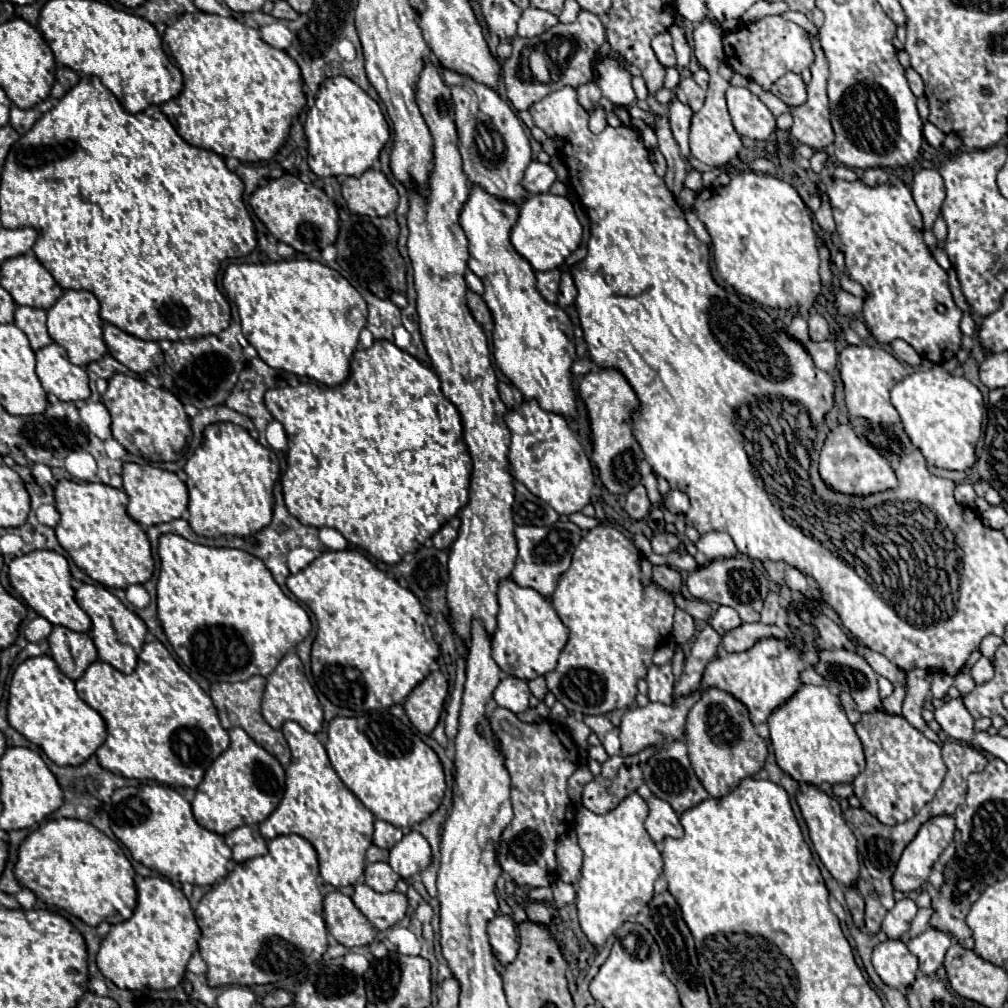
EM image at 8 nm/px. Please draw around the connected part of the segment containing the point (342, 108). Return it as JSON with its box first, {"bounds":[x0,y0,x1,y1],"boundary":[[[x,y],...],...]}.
{"bounds":[304,76,390,178],"boundary":[[[344,76],[328,78],[316,96],[316,104],[308,110],[306,124],[304,124],[306,140],[308,140],[308,166],[310,170],[324,178],[324,176],[360,176],[364,170],[372,168],[372,164],[378,160],[380,150],[390,140],[390,128],[388,122],[378,106],[376,100],[372,100],[360,86],[356,86],[352,80]]]}

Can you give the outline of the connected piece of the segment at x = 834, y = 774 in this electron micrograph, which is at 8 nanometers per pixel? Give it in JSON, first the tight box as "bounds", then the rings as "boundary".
{"bounds":[770,686,866,786],"boundary":[[[802,686],[770,718],[770,740],[778,766],[798,782],[820,786],[822,782],[852,782],[866,766],[862,742],[836,694],[828,686]]]}

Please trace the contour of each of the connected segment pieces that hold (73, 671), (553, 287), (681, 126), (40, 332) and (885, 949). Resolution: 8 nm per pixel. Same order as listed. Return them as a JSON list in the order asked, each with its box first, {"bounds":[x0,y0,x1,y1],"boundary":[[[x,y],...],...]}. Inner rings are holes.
[{"bounds":[48,626,98,680],"boundary":[[[54,626],[48,642],[52,658],[56,660],[60,670],[72,680],[78,680],[86,672],[86,668],[98,660],[98,650],[90,634],[80,634],[64,626]]]},{"bounds":[536,268,562,302],"boundary":[[[558,268],[548,270],[548,272],[536,272],[538,278],[538,290],[548,302],[556,302],[558,298],[558,286],[560,286],[560,276],[562,272]]]},{"bounds":[668,100,692,158],"boundary":[[[674,100],[670,104],[670,112],[668,112],[668,120],[670,120],[670,128],[674,134],[674,140],[680,146],[680,154],[684,158],[690,156],[690,148],[688,148],[688,132],[690,132],[690,120],[692,120],[692,110],[688,104],[682,104],[680,100]]]},{"bounds":[14,306,52,352],"boundary":[[[18,306],[14,318],[16,318],[14,324],[28,336],[34,352],[52,344],[52,338],[46,330],[46,312],[44,310],[30,308],[30,306]]]},{"bounds":[872,940,918,988],"boundary":[[[884,940],[874,948],[872,964],[878,976],[892,988],[910,986],[918,972],[918,958],[902,940]]]}]

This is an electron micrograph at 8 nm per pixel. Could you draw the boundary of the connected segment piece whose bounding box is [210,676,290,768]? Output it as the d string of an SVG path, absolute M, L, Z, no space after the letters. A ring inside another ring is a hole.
M252 676L250 680L246 682L236 682L236 684L228 684L228 682L216 682L212 684L210 688L210 698L218 710L218 716L220 716L220 722L226 730L230 728L244 728L248 732L248 736L264 746L270 754L274 754L280 764L284 768L290 766L290 748L288 748L288 742L284 738L284 734L280 730L274 730L262 716L262 696L264 696L264 688L266 688L266 678L264 676Z

